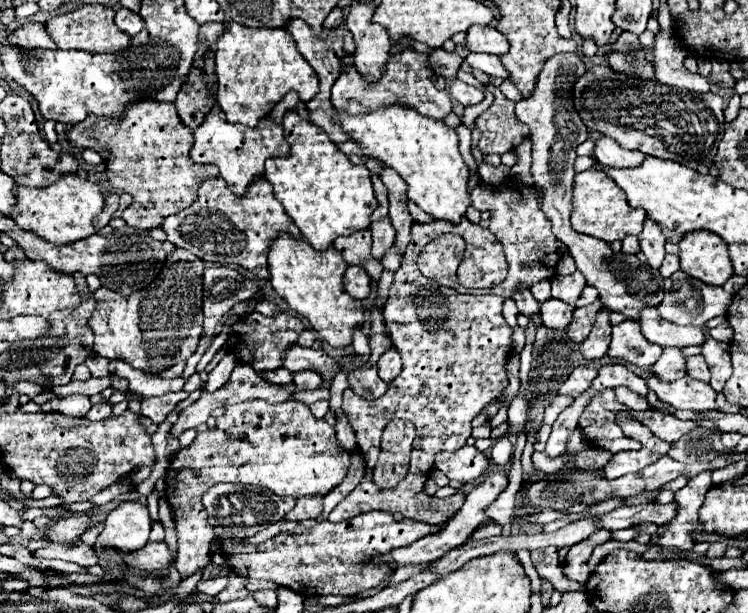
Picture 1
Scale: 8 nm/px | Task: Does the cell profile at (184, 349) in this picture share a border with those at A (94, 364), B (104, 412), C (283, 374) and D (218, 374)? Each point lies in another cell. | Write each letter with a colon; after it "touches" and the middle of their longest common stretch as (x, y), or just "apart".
A: touches (100, 356)
B: apart
C: apart
D: apart

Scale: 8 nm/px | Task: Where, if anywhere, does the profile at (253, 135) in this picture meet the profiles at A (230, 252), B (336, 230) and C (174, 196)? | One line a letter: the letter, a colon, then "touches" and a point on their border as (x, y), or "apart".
A: touches (234, 192)
B: touches (279, 157)
C: touches (198, 162)

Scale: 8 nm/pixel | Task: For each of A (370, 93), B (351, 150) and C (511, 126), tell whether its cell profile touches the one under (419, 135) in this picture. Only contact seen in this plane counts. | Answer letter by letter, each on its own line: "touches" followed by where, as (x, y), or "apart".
A: touches (391, 105)
B: touches (359, 147)
C: apart

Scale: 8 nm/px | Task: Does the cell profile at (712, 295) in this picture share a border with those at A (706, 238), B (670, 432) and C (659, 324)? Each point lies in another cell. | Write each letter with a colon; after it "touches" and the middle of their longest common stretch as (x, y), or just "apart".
A: touches (704, 282)
B: apart
C: touches (675, 323)

